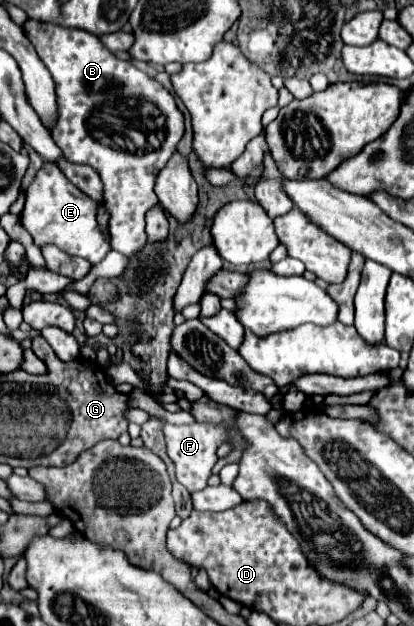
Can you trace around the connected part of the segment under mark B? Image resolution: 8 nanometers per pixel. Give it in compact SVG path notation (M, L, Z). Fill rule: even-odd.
M28 19L22 27L56 83L58 117L50 135L66 159L98 171L104 183L104 207L110 213L110 245L134 257L146 245L144 215L158 205L154 181L184 135L184 117L156 79L118 59L100 37L36 19ZM138 133L144 135L142 149L130 139Z

